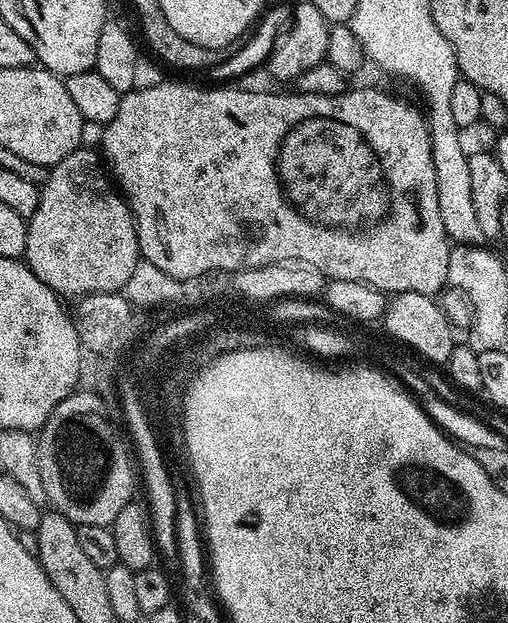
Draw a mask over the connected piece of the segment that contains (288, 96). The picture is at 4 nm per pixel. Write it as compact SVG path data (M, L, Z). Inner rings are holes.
M152 84L149 88L137 86L130 92L125 92L120 97L118 114L110 123L104 125L104 138L102 141L102 156L118 185L119 191L128 201L128 208L136 220L136 233L138 234L138 246L143 259L158 266L166 274L176 279L196 279L199 276L215 273L215 268L225 268L228 274L245 268L257 268L263 264L273 264L283 260L297 260L298 262L310 262L310 266L318 266L318 270L328 280L349 280L350 282L362 282L369 284L385 294L399 294L413 292L414 294L426 294L435 297L444 292L448 284L448 267L450 266L450 250L452 244L446 234L446 226L442 226L442 210L438 210L438 182L434 170L434 158L432 157L432 139L428 133L430 127L425 113L420 112L412 104L407 104L402 97L392 97L390 93L383 92L380 88L356 88L339 92L337 96L323 96L322 94L306 94L289 90L289 92L251 92L248 88L228 88L232 86L216 86L220 88L195 88L192 84Z

